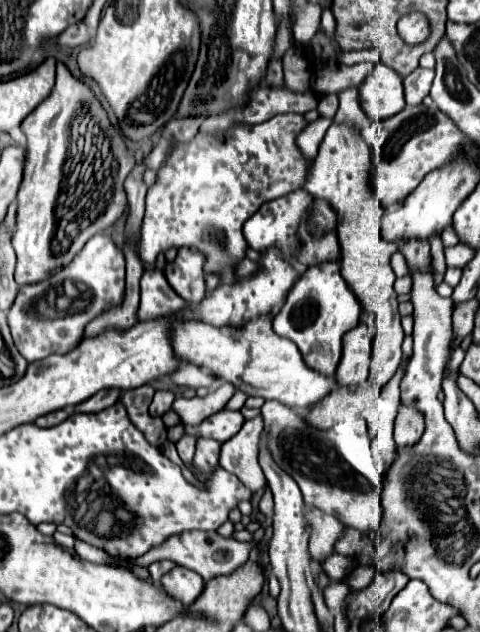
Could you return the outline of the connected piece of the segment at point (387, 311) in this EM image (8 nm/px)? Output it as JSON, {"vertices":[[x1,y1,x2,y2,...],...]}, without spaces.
{"vertices":[[332,124,326,132,310,176,304,184,304,190,310,192,314,198,324,198,336,212,338,212,338,240,342,248,342,266,340,274,360,300,366,312,372,312,376,318,376,342,372,352,370,364,370,378,368,384,374,390,382,390,388,380,396,374,402,362,402,340,404,332,400,326,398,314,398,300,394,294,394,272,390,266,390,256,398,250,394,242,386,242,380,232,380,220,384,216,384,206,378,202,374,194,374,186,370,182,372,174,372,160,370,148,360,132,350,126]]}

